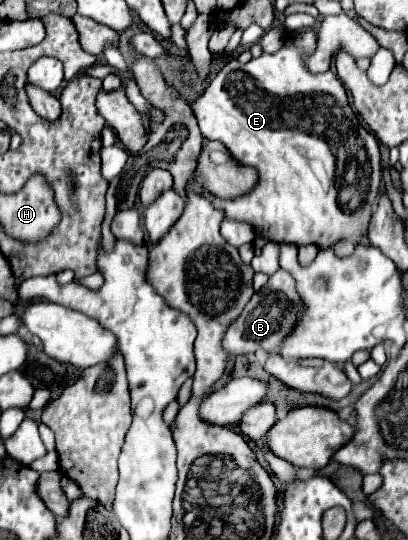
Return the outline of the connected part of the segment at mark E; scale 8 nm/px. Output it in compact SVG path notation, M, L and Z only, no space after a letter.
M313 30L303 32L301 40L297 40L297 44L291 46L283 46L281 50L277 50L275 54L263 54L259 58L251 58L247 64L241 64L239 60L231 60L227 62L219 74L215 78L211 78L205 86L205 90L191 102L191 108L199 120L199 128L203 132L205 138L209 140L219 140L225 144L225 148L231 152L233 160L241 166L247 168L255 168L257 170L257 184L247 192L241 194L237 198L215 198L213 206L221 212L225 212L227 218L233 220L243 220L247 224L251 224L255 228L255 232L259 232L263 238L271 240L271 242L279 242L279 244L317 244L319 248L333 248L337 242L341 240L351 240L355 244L363 244L363 246L371 246L367 232L369 232L369 222L371 222L371 214L373 214L373 206L377 204L377 194L379 194L379 184L381 184L381 150L379 150L379 140L361 124L361 120L357 118L357 114L351 110L349 102L347 102L347 94L345 88L341 84L341 80L333 74L333 72L325 72L325 74L311 74L303 68L301 64L301 52L309 52L309 48L313 48Z

